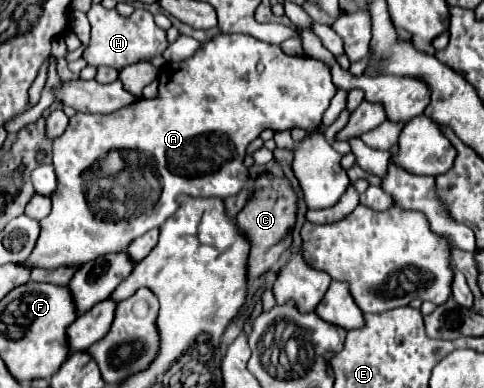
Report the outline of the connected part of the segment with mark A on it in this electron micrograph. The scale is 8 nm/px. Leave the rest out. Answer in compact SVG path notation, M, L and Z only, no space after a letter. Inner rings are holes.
M219 34L211 42L205 42L203 48L195 52L195 56L183 62L163 64L159 70L159 94L153 100L141 98L137 104L131 104L129 108L117 110L109 116L93 116L77 112L70 118L67 130L57 140L53 140L53 166L59 176L57 192L53 192L51 198L53 210L39 222L41 224L39 240L31 256L25 262L21 262L21 266L31 270L33 268L55 270L61 266L79 268L89 260L95 260L97 256L109 252L121 252L137 236L143 236L151 228L159 228L159 220L163 224L177 210L177 196L181 194L193 198L235 196L241 190L241 166L247 144L255 140L265 128L291 130L297 126L307 132L313 132L321 124L321 118L329 108L333 96L335 96L335 84L331 82L329 68L321 60L313 60L307 56L289 56L279 46L261 42L245 34ZM111 150L147 151L141 154L147 156L147 166L151 166L157 174L155 198L149 202L149 208L141 212L125 212L121 220L97 218L99 210L91 206L93 202L89 200L89 194L83 192L85 184L83 172L89 170L97 162L97 158L107 156Z

